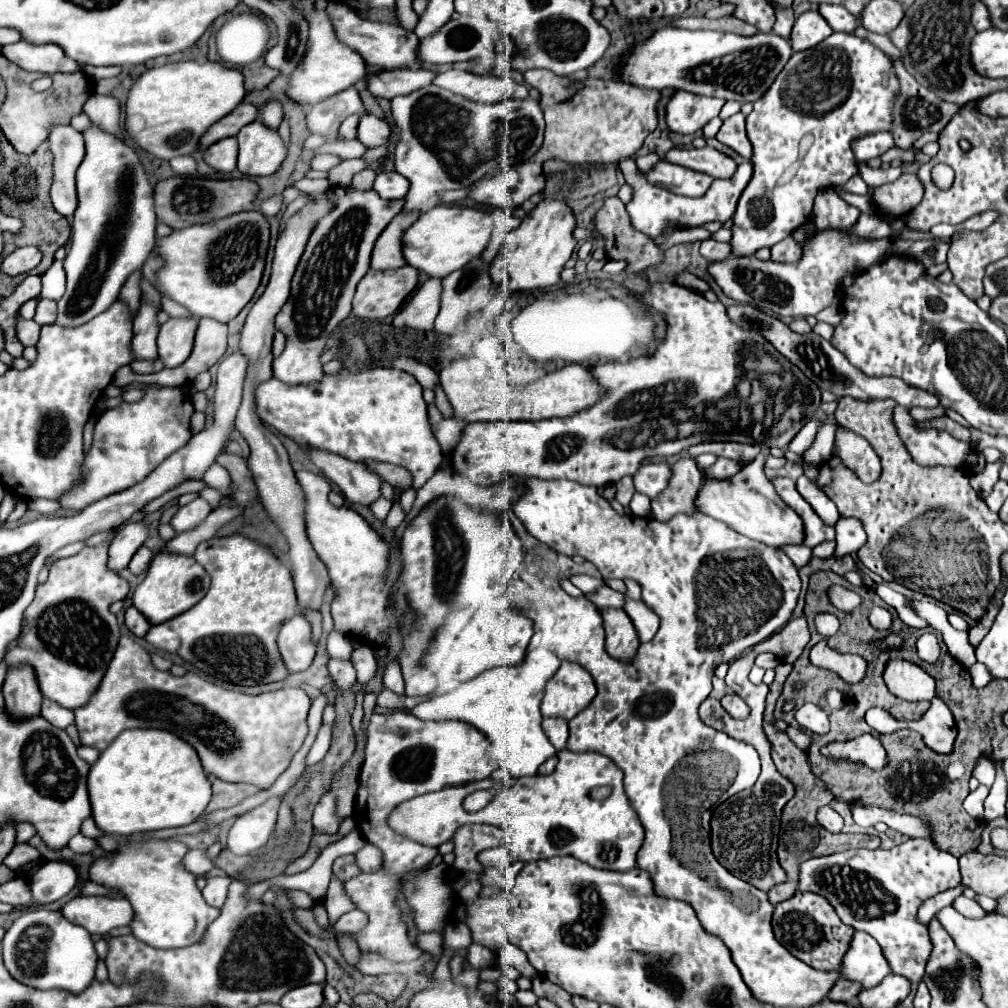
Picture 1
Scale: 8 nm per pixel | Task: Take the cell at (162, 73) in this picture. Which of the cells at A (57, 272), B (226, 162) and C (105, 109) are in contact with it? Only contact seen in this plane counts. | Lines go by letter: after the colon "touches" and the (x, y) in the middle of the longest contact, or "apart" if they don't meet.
A: apart
B: touches (206, 163)
C: touches (121, 128)

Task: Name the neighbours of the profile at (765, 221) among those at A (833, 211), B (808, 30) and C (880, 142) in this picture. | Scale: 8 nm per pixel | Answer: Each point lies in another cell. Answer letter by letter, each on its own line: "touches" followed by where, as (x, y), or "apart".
A: touches (815, 197)
B: touches (815, 45)
C: touches (862, 138)

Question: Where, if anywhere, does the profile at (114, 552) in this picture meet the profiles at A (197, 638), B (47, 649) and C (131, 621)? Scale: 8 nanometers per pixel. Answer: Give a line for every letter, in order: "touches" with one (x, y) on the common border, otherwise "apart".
A: apart
B: touches (107, 559)
C: apart

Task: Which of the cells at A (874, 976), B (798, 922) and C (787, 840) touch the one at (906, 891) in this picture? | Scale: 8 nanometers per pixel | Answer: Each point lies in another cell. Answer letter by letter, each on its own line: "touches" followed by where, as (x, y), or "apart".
A: touches (879, 946)
B: touches (831, 906)
C: touches (833, 853)

